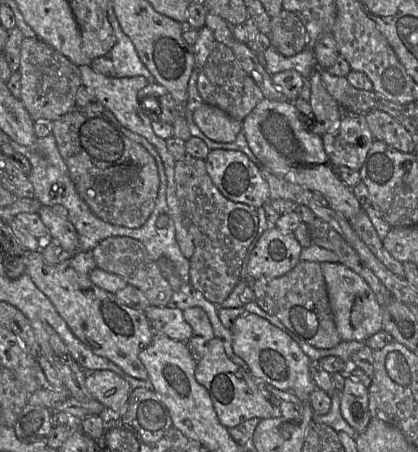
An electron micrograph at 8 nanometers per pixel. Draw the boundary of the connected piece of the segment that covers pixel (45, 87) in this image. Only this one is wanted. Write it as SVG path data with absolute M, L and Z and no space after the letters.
M24 37L19 72L20 100L33 121L55 121L76 106L76 93L82 84L79 67L38 37Z

